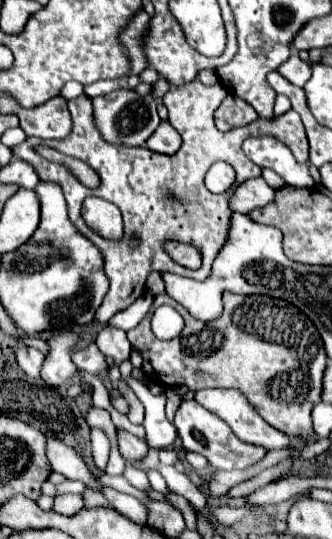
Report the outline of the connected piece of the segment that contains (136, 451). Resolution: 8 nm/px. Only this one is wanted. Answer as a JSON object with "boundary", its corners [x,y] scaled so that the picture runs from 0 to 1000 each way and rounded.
{"boundary":[[[352,798],[352,816],[358,816],[358,839],[370,842],[370,850],[383,853],[383,857],[395,857],[395,853],[419,853],[419,850],[431,850],[437,842],[443,842],[443,824],[425,816],[425,813],[413,813],[413,809],[401,809],[395,801],[383,801],[383,798]]]}

